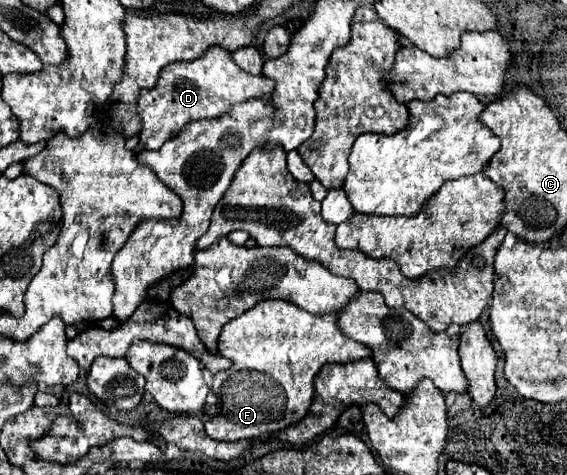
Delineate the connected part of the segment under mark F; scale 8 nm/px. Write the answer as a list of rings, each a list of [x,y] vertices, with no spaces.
[[[285,300],[259,302],[245,314],[225,324],[219,336],[219,354],[229,358],[233,364],[229,366],[229,370],[217,372],[213,376],[213,392],[219,398],[219,414],[205,422],[205,432],[211,438],[221,440],[245,440],[287,428],[289,424],[301,420],[307,414],[315,392],[313,376],[321,370],[323,364],[327,362],[345,364],[371,356],[367,346],[347,338],[337,330],[335,312],[333,316],[313,316]]]

